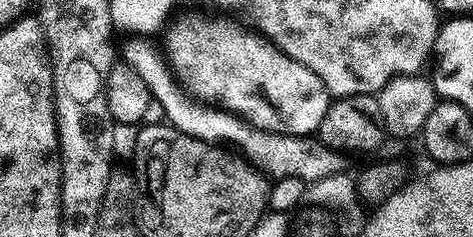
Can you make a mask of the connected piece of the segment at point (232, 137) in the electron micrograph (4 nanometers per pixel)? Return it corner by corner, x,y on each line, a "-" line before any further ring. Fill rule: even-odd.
132,35
122,45
123,64
134,67
146,83
148,90
152,92
152,100
164,112
163,120
191,137
197,137
203,141
213,143
227,143
242,151
242,156
249,165
256,166
261,173
269,178
293,177
302,179
305,183
321,181
335,173
345,172
345,154
339,149
326,147
315,136
291,137
285,133
271,133
265,129
254,127
242,117
219,107
213,107
207,103
201,103
188,96
181,88
179,82
172,76
171,68
165,54
159,48
151,45
151,40
140,35

